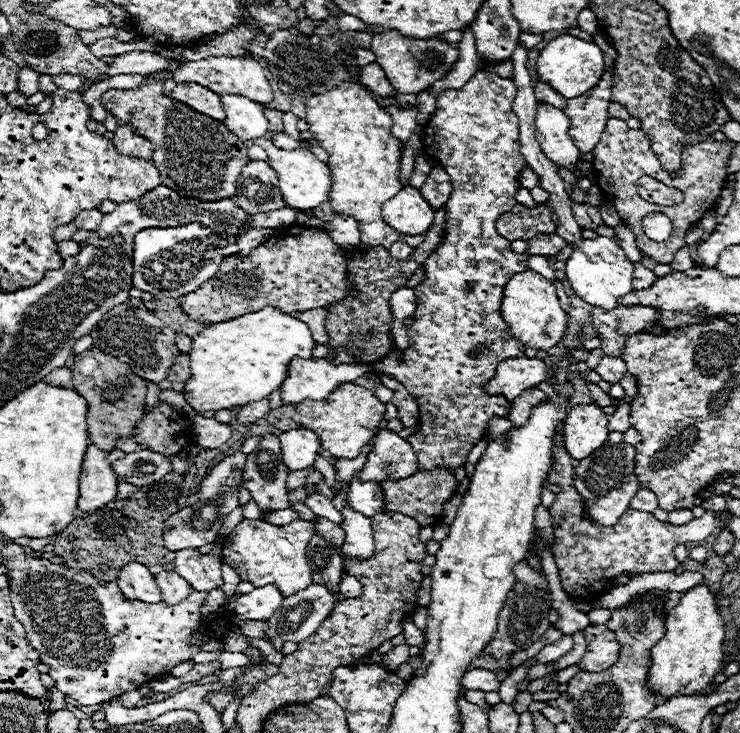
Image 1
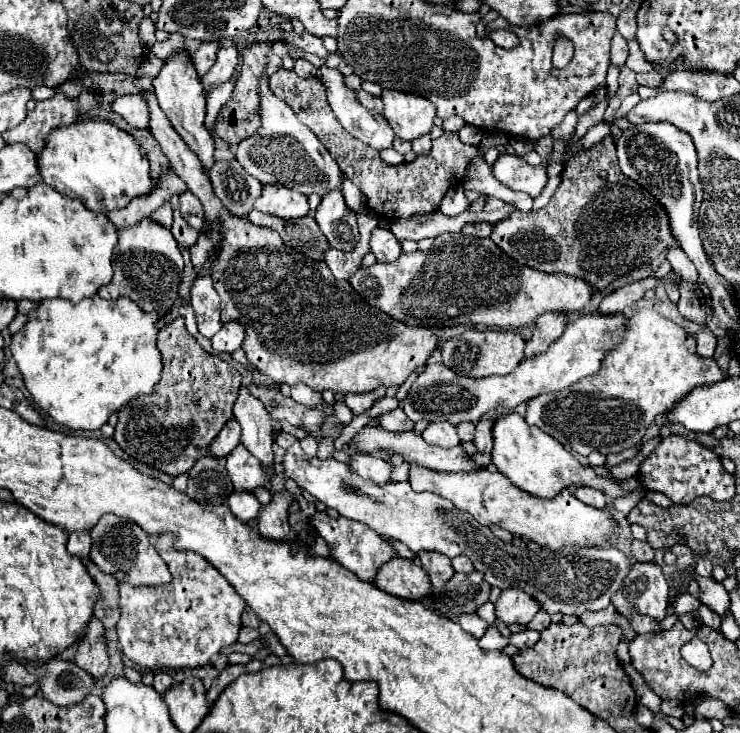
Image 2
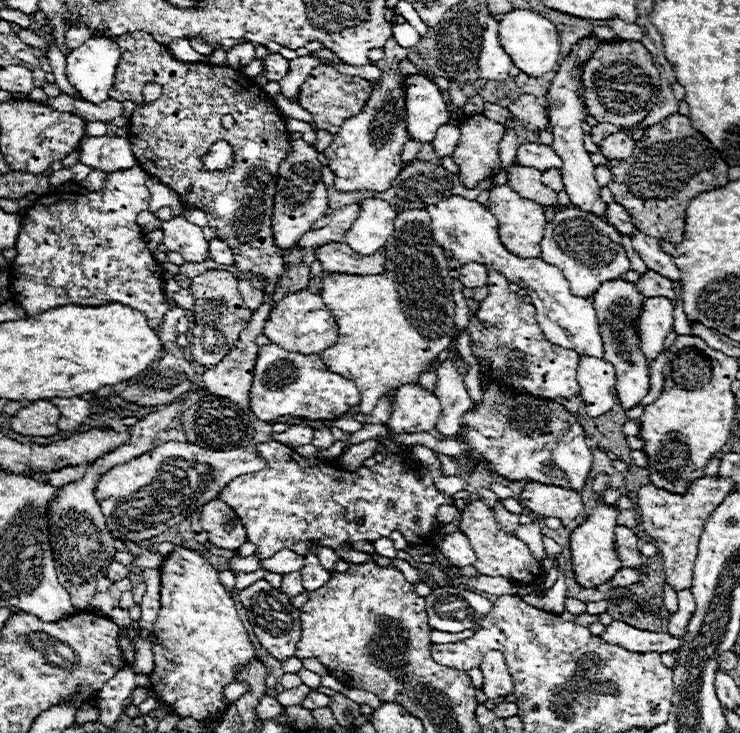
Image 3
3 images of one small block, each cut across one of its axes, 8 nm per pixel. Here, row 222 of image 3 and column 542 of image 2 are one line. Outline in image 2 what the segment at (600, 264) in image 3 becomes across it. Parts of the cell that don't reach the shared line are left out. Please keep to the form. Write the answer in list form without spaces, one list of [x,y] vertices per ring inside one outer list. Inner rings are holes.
[[[298,442],[286,450],[282,466],[286,478],[292,478],[302,490],[308,490],[316,500],[334,508],[340,516],[364,522],[378,534],[400,540],[412,552],[440,552],[448,558],[466,554],[490,586],[500,590],[520,588],[536,598],[540,608],[550,616],[580,616],[582,612],[598,612],[606,608],[614,594],[614,584],[622,584],[634,566],[630,556],[612,546],[562,548],[554,552],[548,548],[530,550],[502,542],[490,528],[478,524],[468,512],[454,508],[454,504],[442,496],[432,492],[414,492],[408,482],[370,484],[370,480],[362,480],[342,462],[306,456]]]

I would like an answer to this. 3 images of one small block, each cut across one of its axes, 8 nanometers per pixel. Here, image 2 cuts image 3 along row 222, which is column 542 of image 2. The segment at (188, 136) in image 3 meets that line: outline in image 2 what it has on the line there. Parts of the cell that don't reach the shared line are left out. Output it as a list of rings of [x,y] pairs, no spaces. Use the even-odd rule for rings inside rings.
[[[610,136],[604,138],[600,144],[596,144],[594,148],[580,152],[564,166],[562,182],[542,210],[528,214],[514,210],[508,218],[494,224],[490,238],[510,258],[514,258],[524,266],[548,274],[558,274],[558,272],[568,274],[588,282],[596,290],[604,290],[612,280],[658,258],[662,252],[666,252],[670,246],[676,244],[674,236],[670,234],[668,214],[660,206],[660,202],[654,200],[654,196],[646,192],[642,186],[638,186],[634,180],[626,178],[618,168],[616,146]]]

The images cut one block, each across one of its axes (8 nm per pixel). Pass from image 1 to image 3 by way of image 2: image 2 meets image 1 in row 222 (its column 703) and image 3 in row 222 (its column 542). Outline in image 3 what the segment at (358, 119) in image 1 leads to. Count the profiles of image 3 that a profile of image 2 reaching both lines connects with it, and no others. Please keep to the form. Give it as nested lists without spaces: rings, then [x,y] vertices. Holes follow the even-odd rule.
[[[424,208],[402,210],[394,220],[394,234],[388,246],[382,248],[386,256],[386,270],[382,274],[338,274],[332,272],[322,280],[320,296],[330,308],[338,324],[338,342],[332,348],[326,348],[320,358],[332,372],[340,372],[346,380],[352,380],[360,390],[360,412],[370,414],[380,396],[386,396],[388,390],[400,388],[402,384],[416,382],[420,372],[448,348],[454,328],[456,304],[452,298],[452,282],[446,252],[438,246],[430,232],[430,214]]]

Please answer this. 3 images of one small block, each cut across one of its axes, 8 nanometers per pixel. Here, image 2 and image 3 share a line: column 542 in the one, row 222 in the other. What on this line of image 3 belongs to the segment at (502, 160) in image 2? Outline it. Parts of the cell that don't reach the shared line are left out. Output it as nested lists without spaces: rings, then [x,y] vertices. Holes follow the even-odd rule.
[[[182,216],[162,222],[164,230],[164,246],[170,252],[178,252],[184,256],[186,262],[204,262],[210,258],[208,254],[208,240],[200,226],[186,222]]]

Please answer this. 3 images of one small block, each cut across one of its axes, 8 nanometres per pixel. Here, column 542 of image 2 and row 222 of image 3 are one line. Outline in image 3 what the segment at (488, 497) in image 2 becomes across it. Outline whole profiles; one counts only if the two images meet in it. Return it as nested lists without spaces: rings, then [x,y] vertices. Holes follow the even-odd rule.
[[[502,184],[502,186],[496,186],[490,190],[488,210],[498,218],[500,240],[514,256],[540,258],[540,252],[542,252],[540,240],[542,240],[544,228],[546,228],[546,216],[544,216],[544,210],[540,204],[520,198],[508,184]]]

